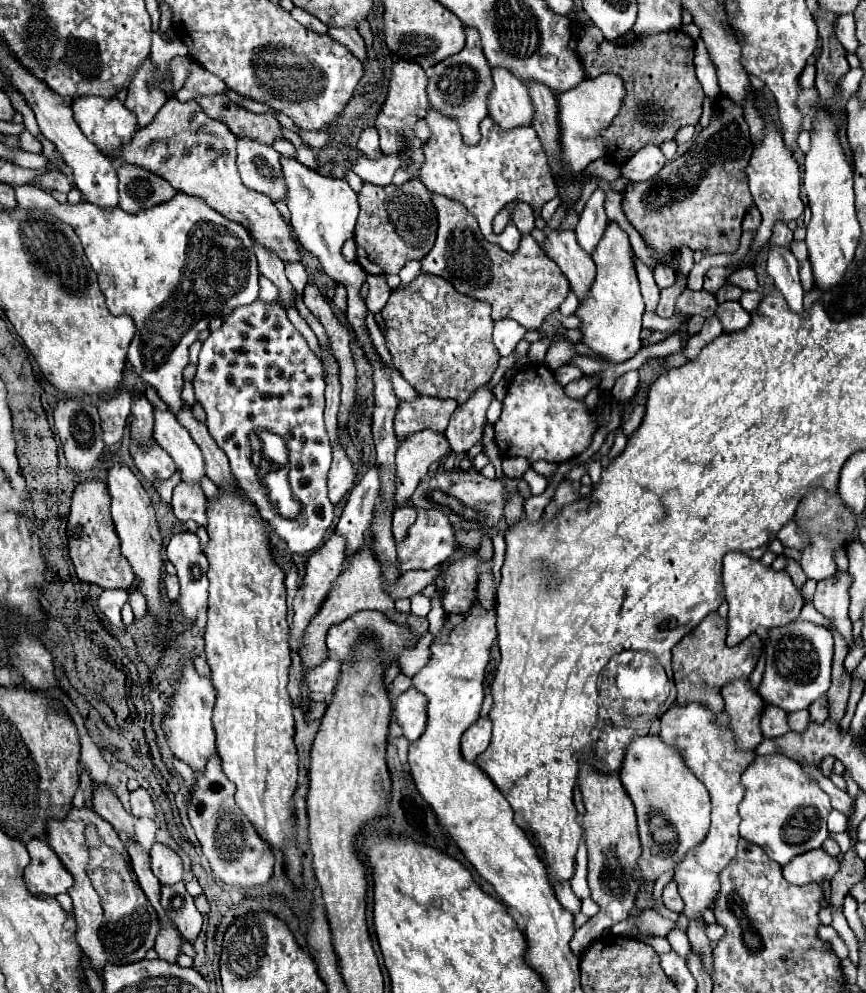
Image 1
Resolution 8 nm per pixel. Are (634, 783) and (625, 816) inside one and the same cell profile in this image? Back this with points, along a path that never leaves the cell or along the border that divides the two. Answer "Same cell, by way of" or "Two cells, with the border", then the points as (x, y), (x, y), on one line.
Two cells, with the border (617, 774), (623, 784), (623, 789), (625, 789), (629, 799), (631, 799), (635, 806), (638, 834), (642, 847), (638, 871)

